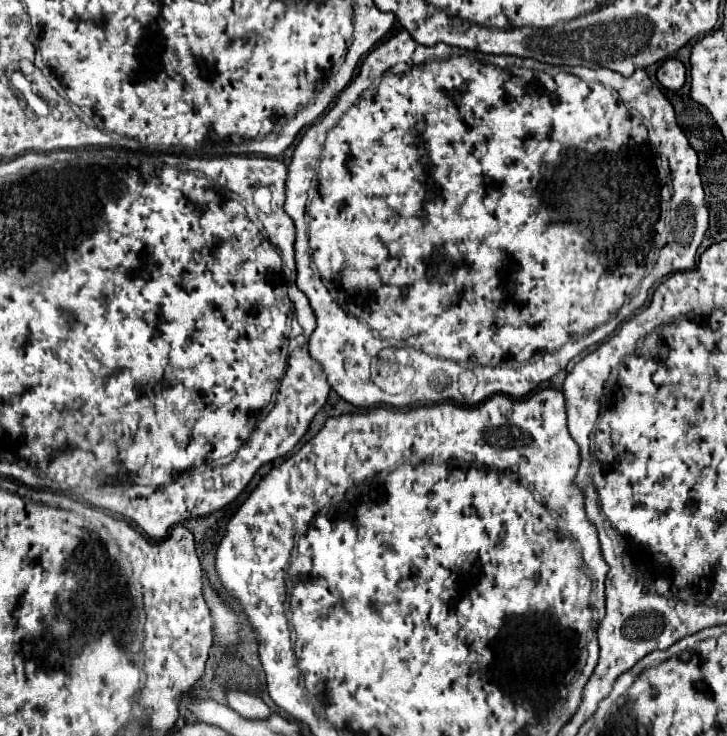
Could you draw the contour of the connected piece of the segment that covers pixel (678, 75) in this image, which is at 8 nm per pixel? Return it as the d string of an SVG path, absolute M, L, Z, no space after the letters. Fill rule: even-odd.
M667 59L659 69L657 69L657 79L659 83L669 89L669 91L677 91L683 87L685 83L685 65L677 59Z

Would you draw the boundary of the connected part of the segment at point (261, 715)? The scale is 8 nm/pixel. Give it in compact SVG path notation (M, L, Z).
M227 689L225 691L225 699L227 699L227 705L231 709L235 709L239 715L243 715L247 719L249 717L251 719L265 719L267 715L271 715L271 709L263 703L263 699L251 695L251 693Z

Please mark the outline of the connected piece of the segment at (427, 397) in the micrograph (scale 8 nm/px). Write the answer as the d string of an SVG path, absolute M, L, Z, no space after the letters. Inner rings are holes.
M402 29L395 37L387 39L365 57L357 77L345 87L345 91L341 91L329 113L321 118L321 123L317 121L305 131L303 139L295 147L293 161L289 165L287 201L285 201L285 211L297 227L297 239L295 239L297 279L295 281L297 287L307 295L317 317L317 329L309 337L309 353L313 355L313 359L319 359L331 387L345 401L357 407L375 407L375 405L407 407L413 403L441 403L451 399L455 403L465 403L465 397L457 389L457 377L459 373L463 373L463 369L459 371L459 365L471 369L477 375L477 387L469 399L471 405L481 403L483 399L495 393L503 393L509 397L523 397L529 391L533 391L539 383L557 375L583 349L604 341L613 334L619 324L627 317L631 317L633 313L635 314L637 309L647 301L647 291L659 279L675 271L691 269L695 265L697 247L701 245L709 225L709 209L705 205L697 153L690 146L683 131L679 129L675 111L667 101L667 97L661 93L657 85L653 85L653 81L647 77L643 69L637 69L631 77L623 77L611 69L601 67L597 69L599 73L595 73L599 75L595 79L599 83L583 81L589 79L585 67L573 67L573 73L561 71L561 67L557 67L557 71L559 73L549 75L543 69L537 71L531 67L521 67L519 63L505 65L503 55L487 55L469 49L459 49L453 55L453 49L443 43L435 47L423 47L413 41L413 37L407 33L407 30ZM607 177L627 177L627 191L625 191L627 195L621 195L625 197L623 201L627 201L627 209L611 209L613 195L607 193Z

